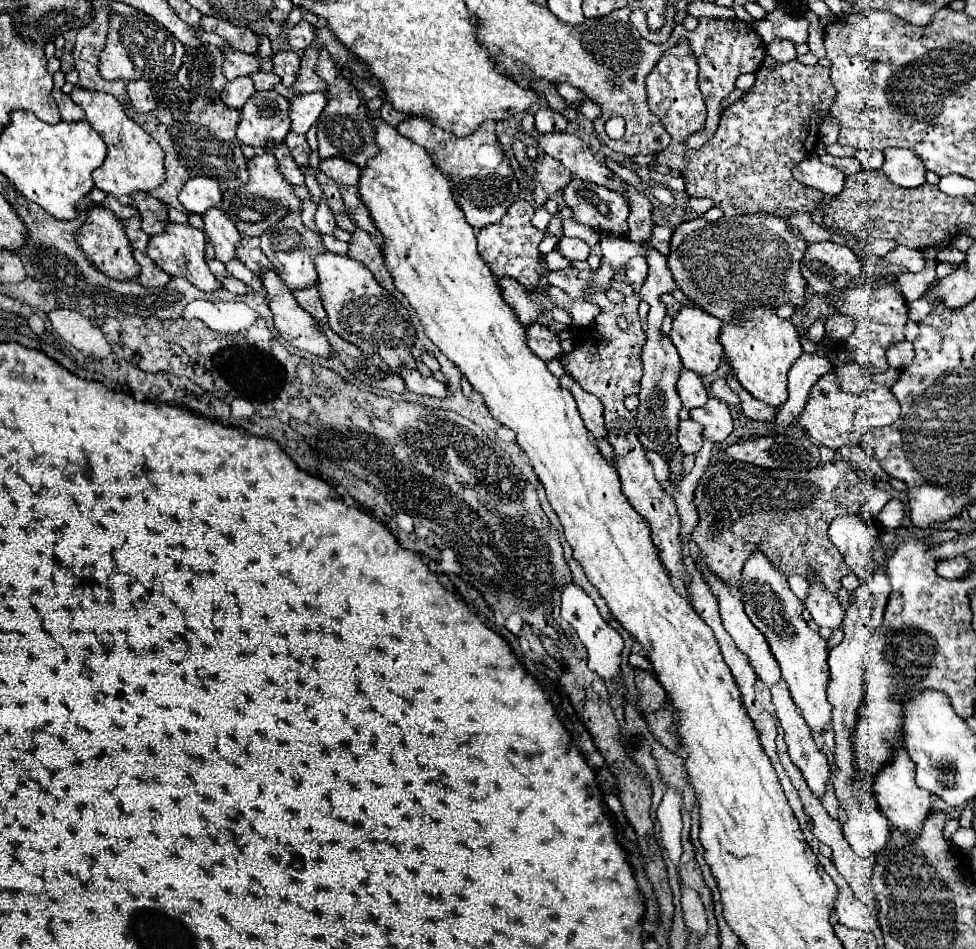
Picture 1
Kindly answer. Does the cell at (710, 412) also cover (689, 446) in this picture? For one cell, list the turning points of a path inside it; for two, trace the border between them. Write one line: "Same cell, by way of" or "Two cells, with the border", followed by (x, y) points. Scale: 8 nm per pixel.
Two cells, with the border (691, 417), (692, 420), (695, 420), (696, 422), (698, 422), (698, 424), (701, 424), (704, 427), (703, 439)

